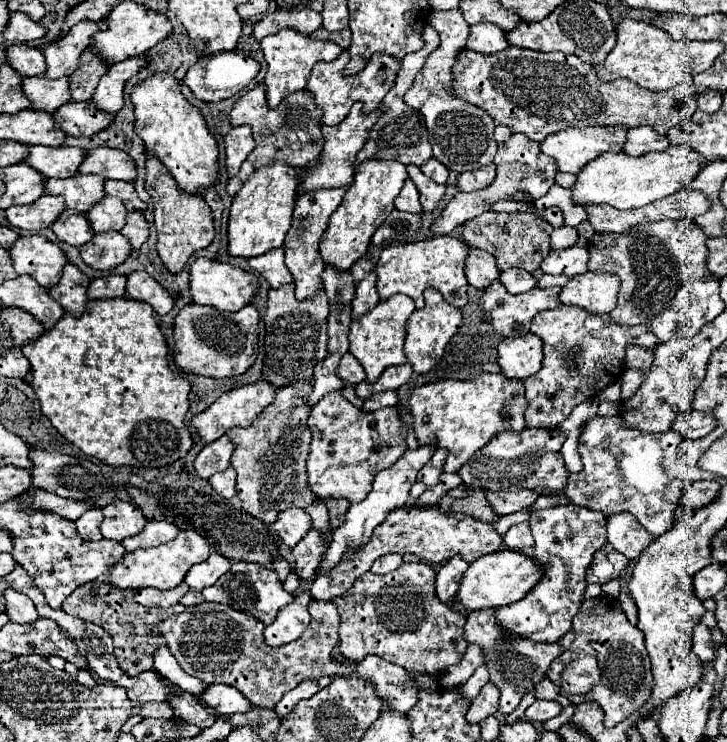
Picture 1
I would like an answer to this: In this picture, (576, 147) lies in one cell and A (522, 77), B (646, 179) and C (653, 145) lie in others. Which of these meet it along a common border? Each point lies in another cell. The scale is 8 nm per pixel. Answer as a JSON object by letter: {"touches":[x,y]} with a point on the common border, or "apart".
{"A":{"touches":[583,127]},"B":{"touches":[596,157]},"C":{"touches":[625,139]}}

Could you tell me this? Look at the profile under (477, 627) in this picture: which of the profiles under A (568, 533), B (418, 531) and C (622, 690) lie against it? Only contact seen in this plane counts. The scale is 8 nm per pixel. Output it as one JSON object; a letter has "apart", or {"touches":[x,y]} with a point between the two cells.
{"A":{"touches":[518,634]},"B":"apart","C":{"touches":[552,661]}}

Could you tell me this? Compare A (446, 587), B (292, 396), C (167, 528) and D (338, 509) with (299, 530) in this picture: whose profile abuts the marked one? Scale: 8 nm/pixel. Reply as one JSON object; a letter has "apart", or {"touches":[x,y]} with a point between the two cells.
{"A":"apart","B":{"touches":[286,509]},"C":"apart","D":"apart"}

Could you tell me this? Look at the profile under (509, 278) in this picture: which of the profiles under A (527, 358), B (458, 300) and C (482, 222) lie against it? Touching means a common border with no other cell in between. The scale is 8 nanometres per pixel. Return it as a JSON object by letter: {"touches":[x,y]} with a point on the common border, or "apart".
{"A":"apart","B":"apart","C":{"touches":[517,267]}}

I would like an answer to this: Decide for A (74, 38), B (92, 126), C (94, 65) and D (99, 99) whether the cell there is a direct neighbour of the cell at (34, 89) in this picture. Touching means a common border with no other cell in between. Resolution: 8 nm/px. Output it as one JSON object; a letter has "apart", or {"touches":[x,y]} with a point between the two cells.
{"A":{"touches":[54,78]},"B":{"touches":[61,105]},"C":{"touches":[69,88]},"D":"apart"}

